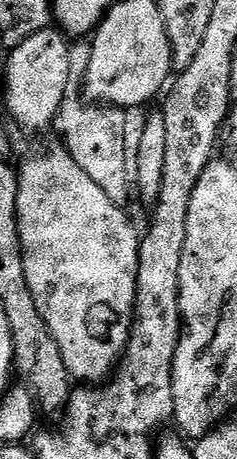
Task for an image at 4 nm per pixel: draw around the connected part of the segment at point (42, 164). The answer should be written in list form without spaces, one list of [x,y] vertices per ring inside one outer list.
[[[65,148],[37,154],[19,166],[17,227],[27,288],[31,288],[35,308],[47,320],[47,328],[51,328],[59,352],[63,352],[70,375],[81,384],[97,384],[114,373],[133,329],[141,240],[139,230],[123,211],[83,172]]]

